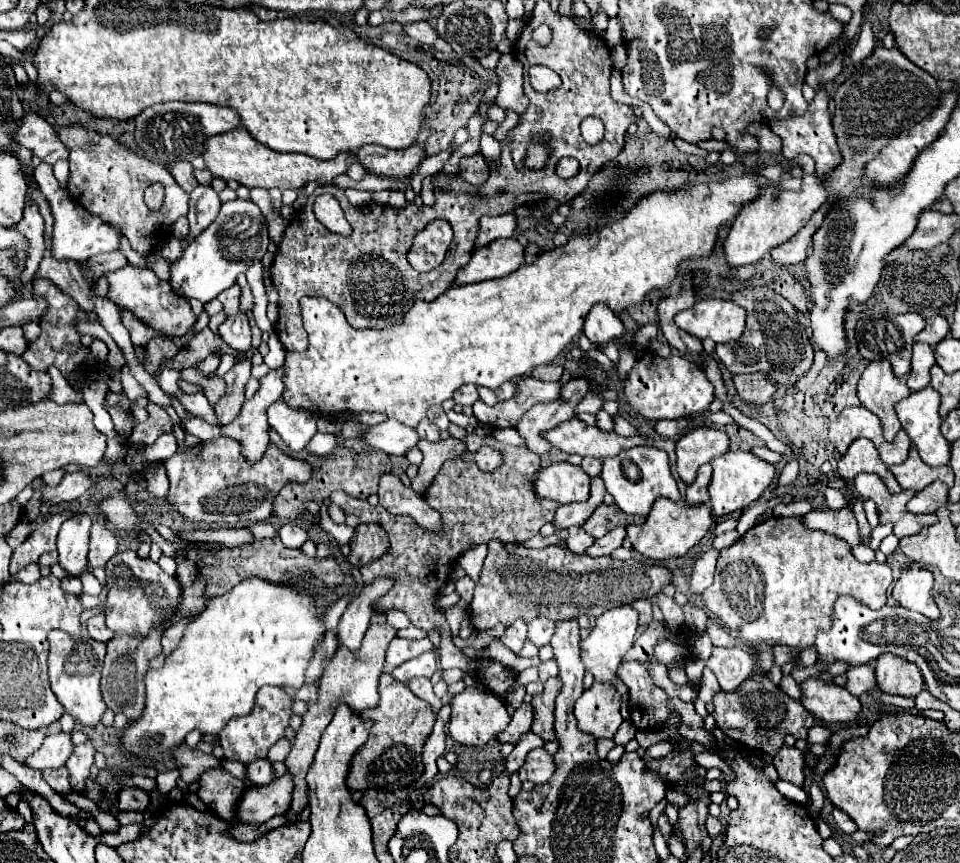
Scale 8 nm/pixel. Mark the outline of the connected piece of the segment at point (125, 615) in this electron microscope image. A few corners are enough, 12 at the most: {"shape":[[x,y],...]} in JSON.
{"shape":[[134,550],[106,564],[106,626],[148,636],[180,584]]}

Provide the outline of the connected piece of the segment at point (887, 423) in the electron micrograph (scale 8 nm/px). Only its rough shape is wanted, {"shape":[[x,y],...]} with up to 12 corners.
{"shape":[[888,360],[870,362],[858,382],[862,406],[892,442],[902,428],[894,406],[910,394]]}

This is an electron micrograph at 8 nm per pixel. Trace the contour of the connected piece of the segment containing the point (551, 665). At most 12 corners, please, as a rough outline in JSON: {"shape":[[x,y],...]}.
{"shape":[[554,660],[538,666],[540,682],[550,676],[558,676],[558,666]]}

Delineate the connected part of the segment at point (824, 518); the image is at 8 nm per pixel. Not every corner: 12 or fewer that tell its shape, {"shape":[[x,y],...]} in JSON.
{"shape":[[850,508],[812,510],[802,516],[812,530],[861,543]]}

